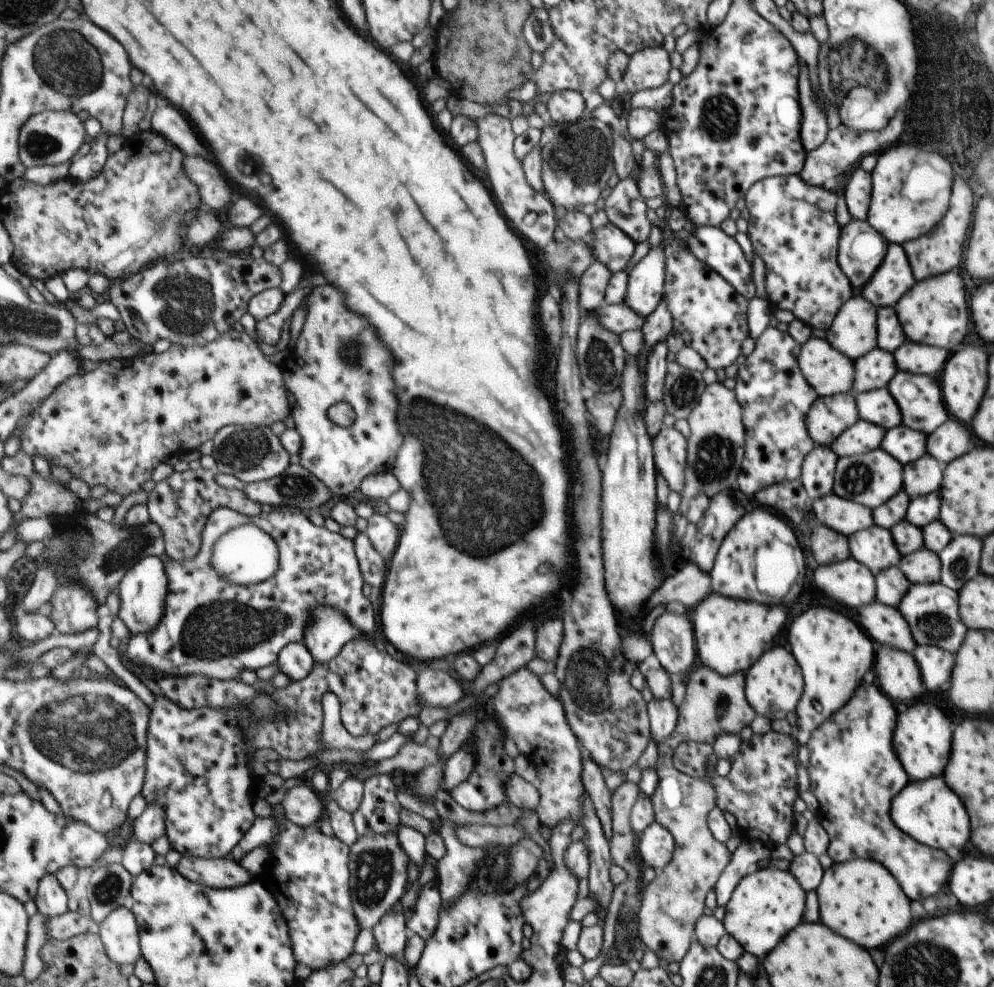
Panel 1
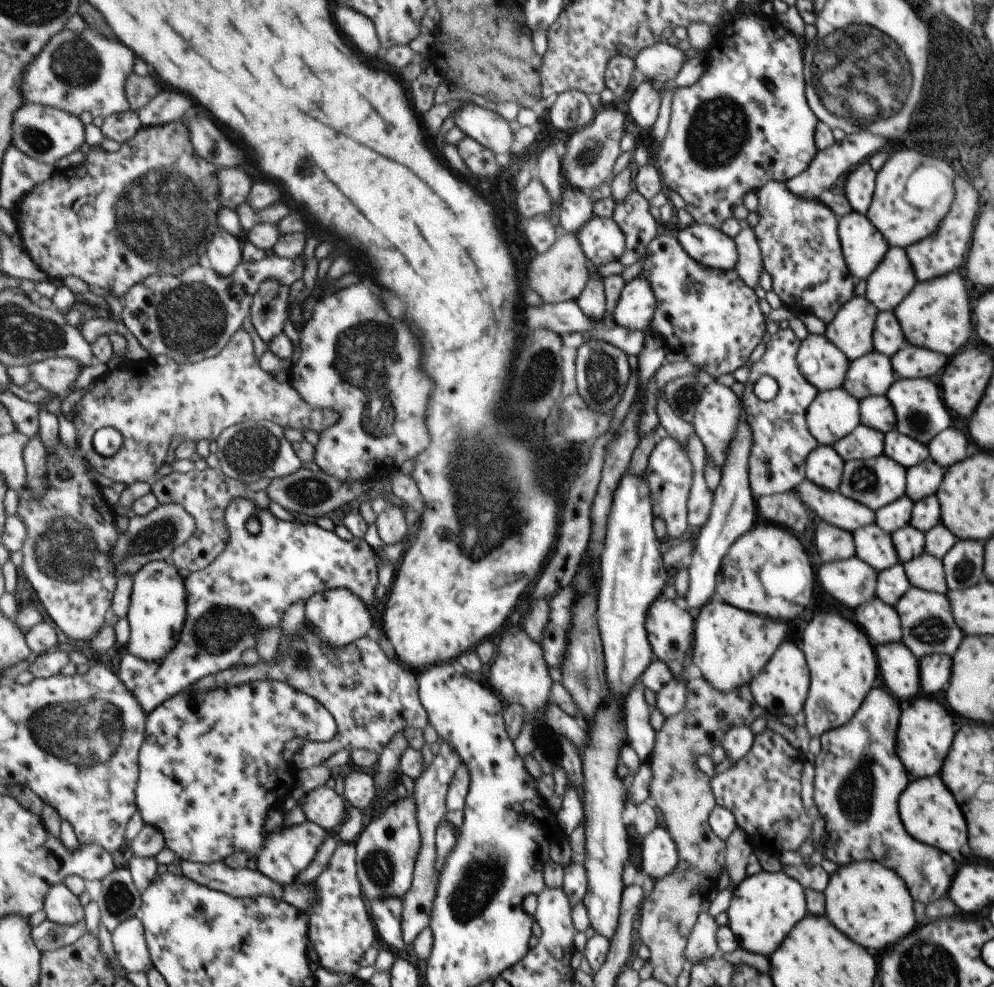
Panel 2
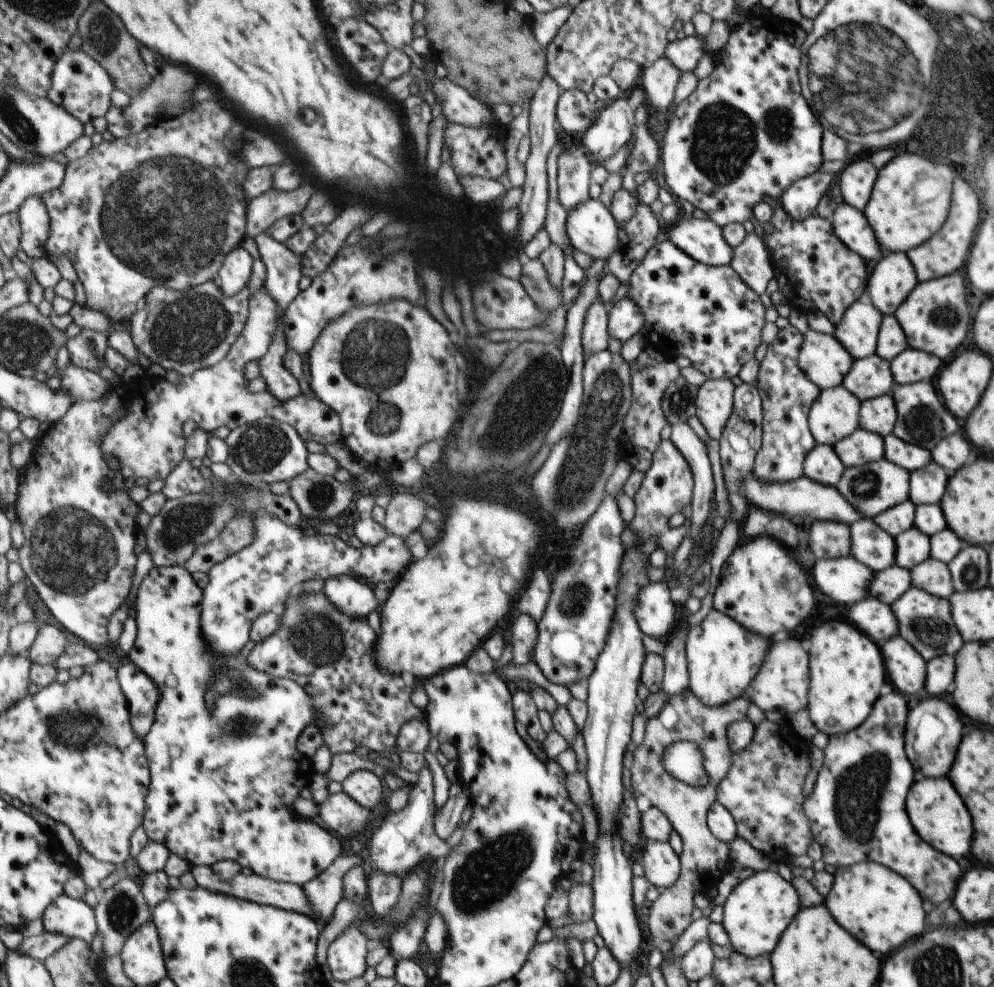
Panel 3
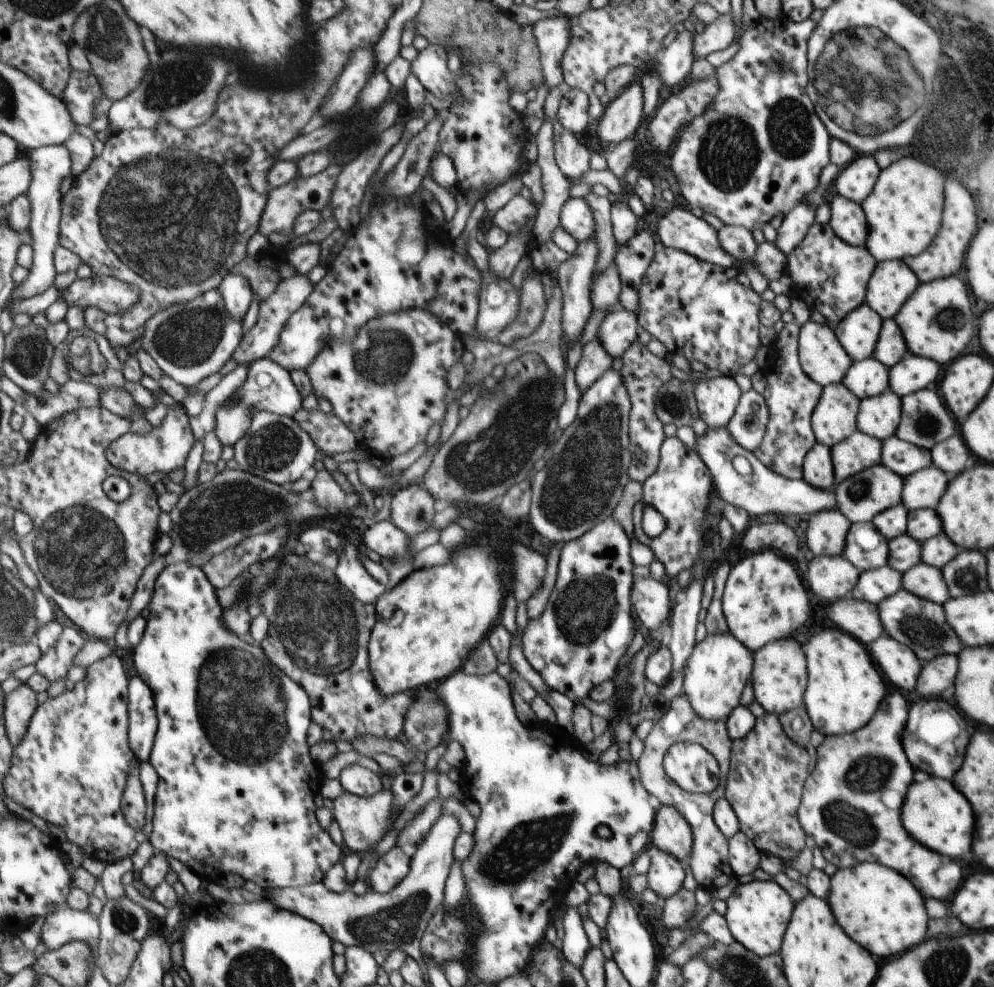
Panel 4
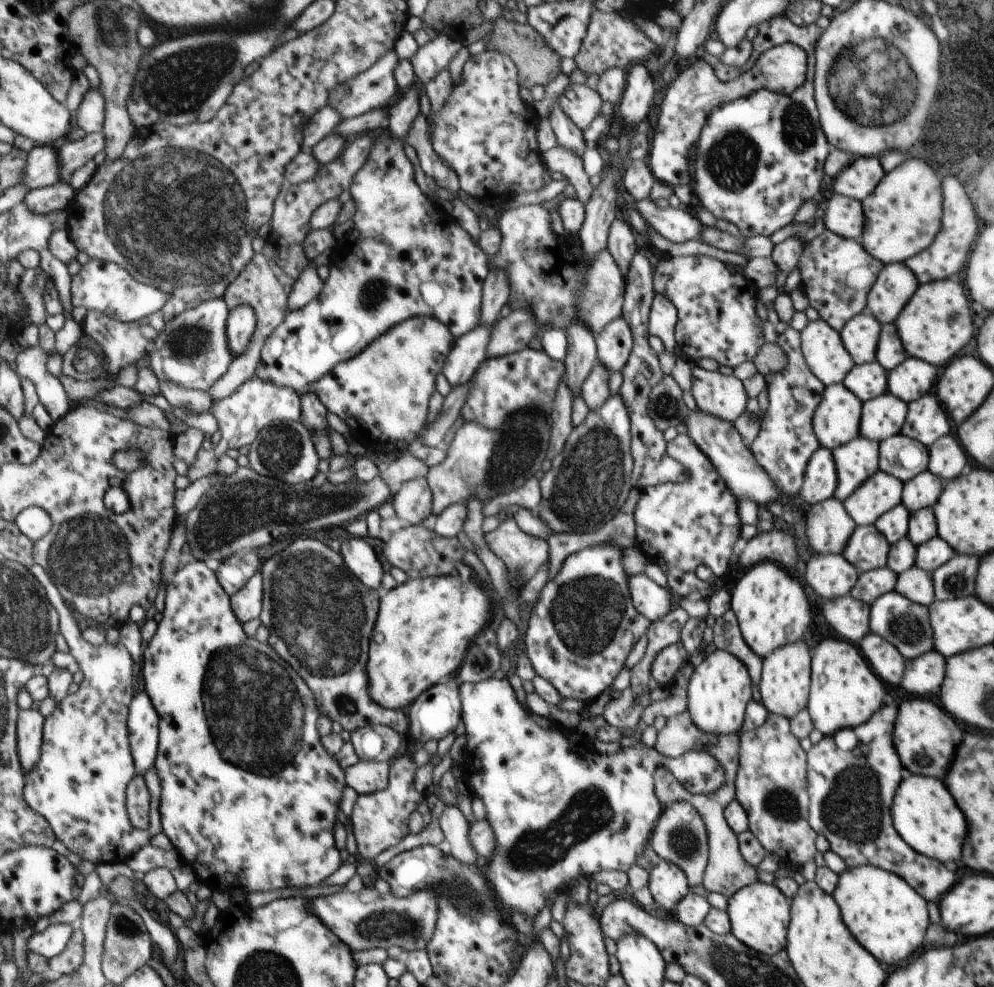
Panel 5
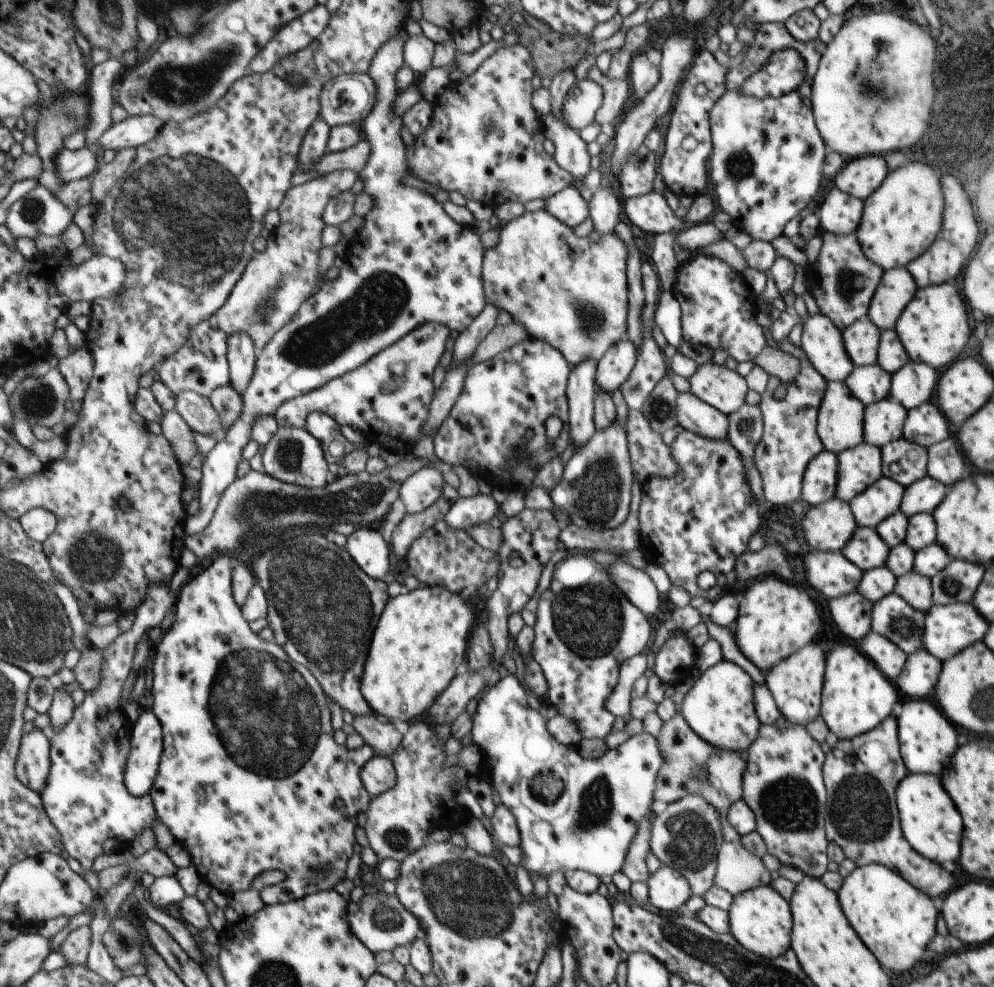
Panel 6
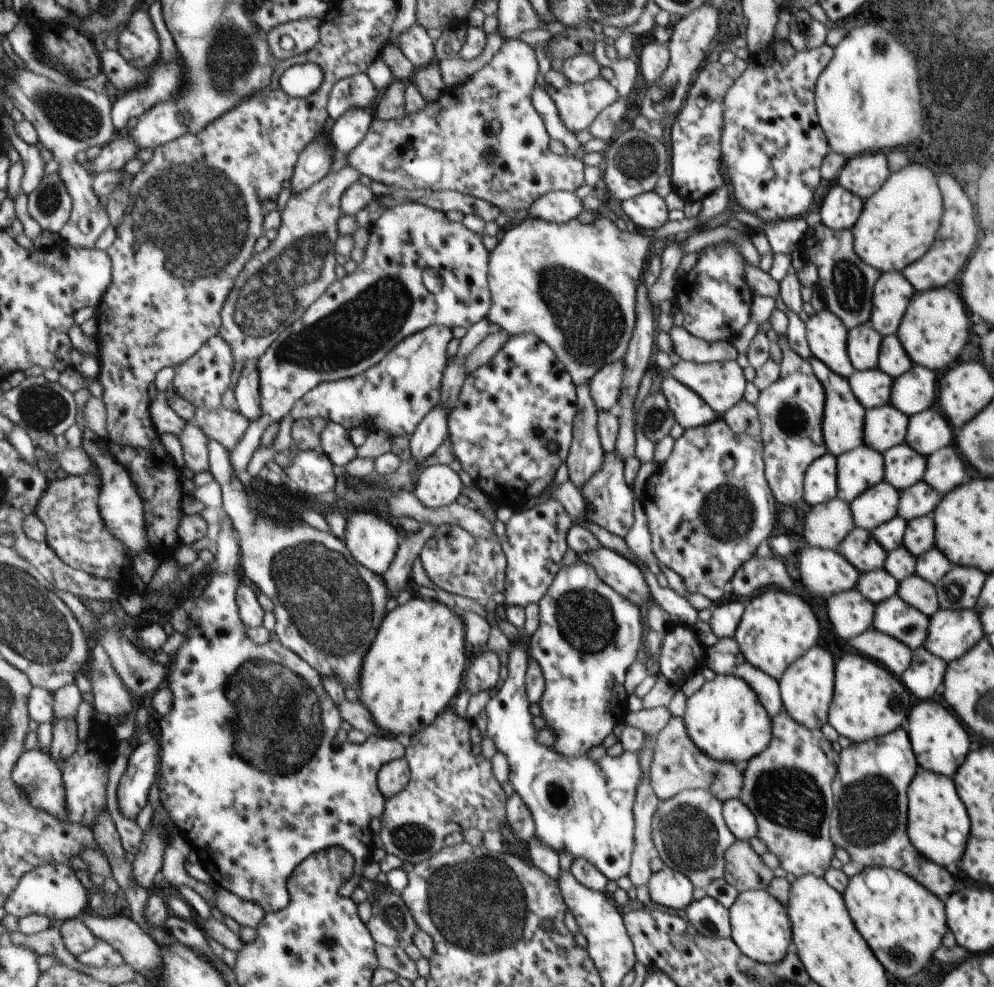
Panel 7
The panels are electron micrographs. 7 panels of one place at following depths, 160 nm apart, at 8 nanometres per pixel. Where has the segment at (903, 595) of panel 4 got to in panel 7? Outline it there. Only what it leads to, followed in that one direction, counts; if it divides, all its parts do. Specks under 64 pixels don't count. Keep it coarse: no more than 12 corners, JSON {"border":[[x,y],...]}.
{"border":[[896,594],[875,605],[872,628],[919,649],[929,617]]}

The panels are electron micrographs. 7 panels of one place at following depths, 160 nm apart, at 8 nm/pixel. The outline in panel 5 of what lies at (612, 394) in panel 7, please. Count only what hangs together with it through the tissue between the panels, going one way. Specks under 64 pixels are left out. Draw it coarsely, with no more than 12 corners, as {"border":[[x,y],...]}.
{"border":[[622,318],[594,336],[598,362],[621,372],[633,348]]}

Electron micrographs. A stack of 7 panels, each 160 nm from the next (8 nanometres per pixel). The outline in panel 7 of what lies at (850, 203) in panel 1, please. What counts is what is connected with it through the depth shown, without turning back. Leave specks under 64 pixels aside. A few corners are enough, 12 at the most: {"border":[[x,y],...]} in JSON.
{"border":[[881,151],[844,162],[836,183],[865,200],[889,175]]}

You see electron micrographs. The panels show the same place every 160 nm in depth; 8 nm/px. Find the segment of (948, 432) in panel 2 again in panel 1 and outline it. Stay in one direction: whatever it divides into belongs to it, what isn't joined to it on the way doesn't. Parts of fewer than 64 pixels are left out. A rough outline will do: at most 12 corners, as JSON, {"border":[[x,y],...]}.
{"border":[[950,418],[927,436],[945,465],[967,452],[969,432]]}

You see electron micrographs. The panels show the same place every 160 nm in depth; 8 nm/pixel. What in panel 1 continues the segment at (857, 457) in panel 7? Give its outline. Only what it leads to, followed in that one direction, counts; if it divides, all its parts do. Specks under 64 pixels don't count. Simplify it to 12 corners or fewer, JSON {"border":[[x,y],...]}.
{"border":[[858,420],[828,447],[840,457],[880,448],[884,428]]}

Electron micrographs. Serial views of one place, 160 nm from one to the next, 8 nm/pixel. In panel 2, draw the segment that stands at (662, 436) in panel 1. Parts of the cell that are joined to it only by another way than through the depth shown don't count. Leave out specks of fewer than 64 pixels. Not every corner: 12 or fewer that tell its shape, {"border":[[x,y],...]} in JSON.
{"border":[[675,439],[655,442],[642,479],[669,541],[689,532],[691,461]]}

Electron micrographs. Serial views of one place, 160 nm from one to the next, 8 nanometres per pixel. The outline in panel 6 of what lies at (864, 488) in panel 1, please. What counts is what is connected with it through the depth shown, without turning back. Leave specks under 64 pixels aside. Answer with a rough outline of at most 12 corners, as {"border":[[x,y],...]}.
{"border":[[881,476],[848,504],[874,529],[899,510],[904,487]]}

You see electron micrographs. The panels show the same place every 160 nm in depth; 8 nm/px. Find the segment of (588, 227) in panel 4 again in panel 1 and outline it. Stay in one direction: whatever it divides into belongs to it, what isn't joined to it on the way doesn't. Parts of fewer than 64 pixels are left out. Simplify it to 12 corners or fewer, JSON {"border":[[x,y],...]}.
{"border":[[609,222],[592,228],[585,244],[611,274],[627,271],[636,247]]}

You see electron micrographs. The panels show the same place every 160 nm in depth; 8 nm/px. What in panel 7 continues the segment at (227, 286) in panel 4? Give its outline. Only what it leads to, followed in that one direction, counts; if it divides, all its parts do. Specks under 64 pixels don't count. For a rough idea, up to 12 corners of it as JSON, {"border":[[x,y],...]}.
{"border":[[247,359],[236,387],[239,412],[263,414],[258,362]]}

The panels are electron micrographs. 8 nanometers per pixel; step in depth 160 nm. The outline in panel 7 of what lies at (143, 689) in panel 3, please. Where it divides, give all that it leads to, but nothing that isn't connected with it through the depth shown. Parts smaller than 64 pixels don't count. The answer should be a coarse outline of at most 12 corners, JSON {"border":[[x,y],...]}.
{"border":[[139,743],[119,782],[119,810],[139,816],[149,803],[161,744]]}

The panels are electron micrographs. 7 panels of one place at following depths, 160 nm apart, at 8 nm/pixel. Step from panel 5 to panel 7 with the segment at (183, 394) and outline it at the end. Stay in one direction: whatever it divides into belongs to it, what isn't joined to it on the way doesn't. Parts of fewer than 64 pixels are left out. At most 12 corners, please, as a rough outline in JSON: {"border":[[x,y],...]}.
{"border":[[223,407],[198,409],[195,423],[232,451],[250,422]]}

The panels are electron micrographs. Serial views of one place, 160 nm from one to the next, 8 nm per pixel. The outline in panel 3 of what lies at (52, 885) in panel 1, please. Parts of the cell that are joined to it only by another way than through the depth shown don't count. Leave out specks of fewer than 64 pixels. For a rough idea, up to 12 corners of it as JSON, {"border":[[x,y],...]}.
{"border":[[63,894],[45,911],[44,930],[91,944],[96,909]]}

